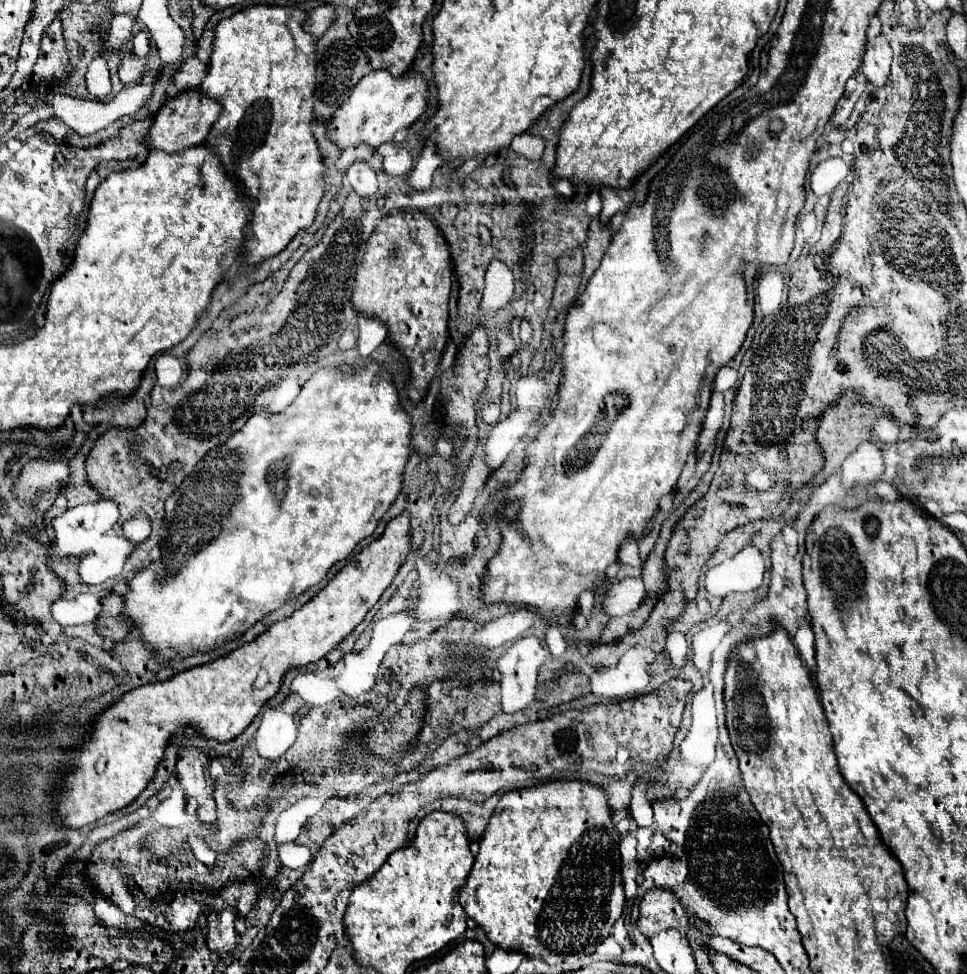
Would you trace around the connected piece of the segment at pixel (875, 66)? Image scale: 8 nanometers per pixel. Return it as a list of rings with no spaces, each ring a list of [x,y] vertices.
[[[878,35],[874,41],[868,41],[862,61],[862,73],[872,85],[876,87],[886,85],[890,77],[890,63],[892,63],[892,49],[886,37]]]

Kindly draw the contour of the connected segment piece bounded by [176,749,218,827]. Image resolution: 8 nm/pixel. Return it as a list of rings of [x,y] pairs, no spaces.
[[[182,749],[176,765],[176,775],[184,787],[186,799],[194,797],[198,803],[198,819],[204,825],[216,827],[216,803],[212,795],[212,777],[208,773],[208,757],[198,749]]]

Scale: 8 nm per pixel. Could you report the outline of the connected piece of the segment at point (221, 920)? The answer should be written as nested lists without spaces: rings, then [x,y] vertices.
[[[222,909],[222,911],[210,911],[208,915],[208,935],[206,945],[210,951],[224,951],[230,953],[236,949],[236,929],[234,929],[234,909]]]

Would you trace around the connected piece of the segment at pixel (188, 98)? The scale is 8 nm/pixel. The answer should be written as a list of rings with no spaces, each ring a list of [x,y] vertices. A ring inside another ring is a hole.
[[[184,91],[184,93],[168,99],[160,107],[160,111],[156,113],[154,123],[148,129],[142,143],[148,149],[160,149],[166,153],[176,153],[176,151],[200,145],[206,139],[212,123],[218,119],[218,115],[220,115],[220,105],[214,99],[208,99],[202,93],[198,95],[198,91]]]

